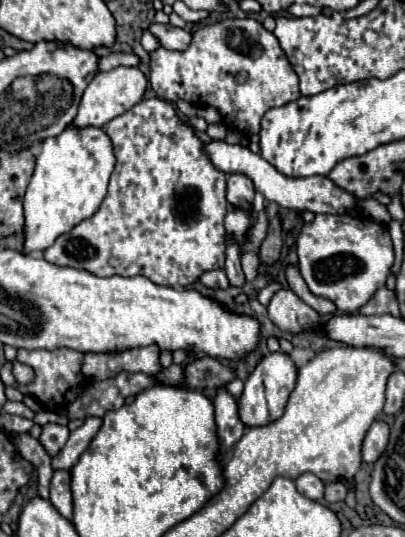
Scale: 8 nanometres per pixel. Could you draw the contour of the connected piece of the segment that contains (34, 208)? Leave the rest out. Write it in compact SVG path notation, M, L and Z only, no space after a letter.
M67 127L61 135L45 139L23 199L23 253L49 249L57 237L69 233L83 219L97 213L107 195L113 165L115 157L111 141L99 127Z

